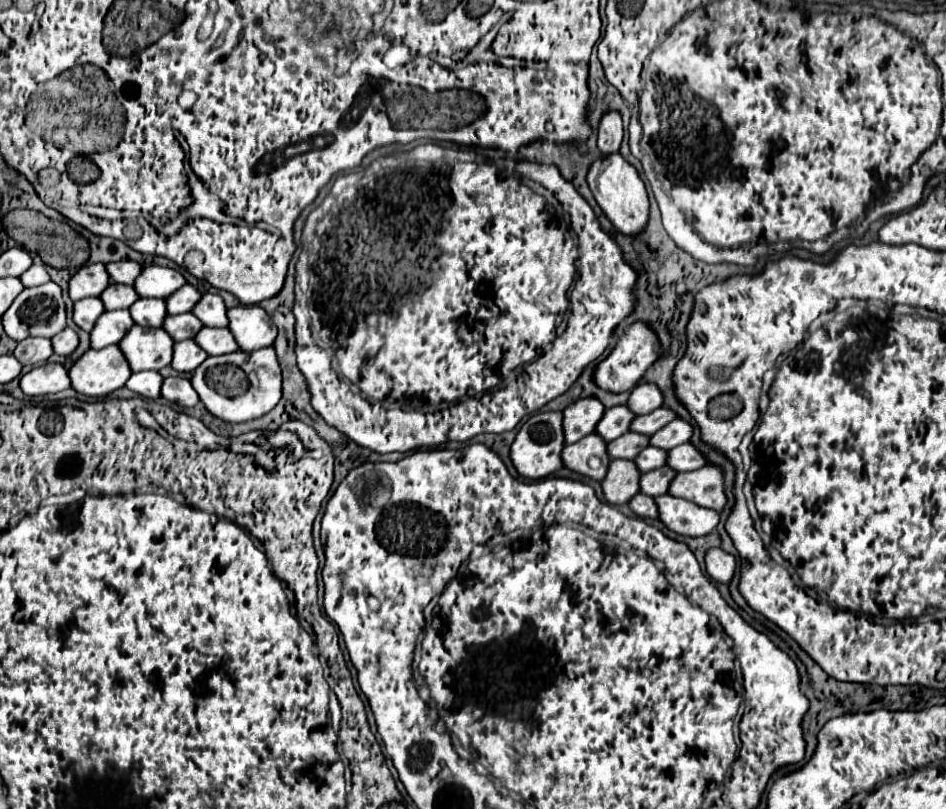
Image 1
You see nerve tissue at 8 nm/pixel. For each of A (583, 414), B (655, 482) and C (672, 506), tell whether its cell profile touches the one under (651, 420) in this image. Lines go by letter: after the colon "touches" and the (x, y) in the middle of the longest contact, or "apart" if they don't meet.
A: apart
B: apart
C: apart

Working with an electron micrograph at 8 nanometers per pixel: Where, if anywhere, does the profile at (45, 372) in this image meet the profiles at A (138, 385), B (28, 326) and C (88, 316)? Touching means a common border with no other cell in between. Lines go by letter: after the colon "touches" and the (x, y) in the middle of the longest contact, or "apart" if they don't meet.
A: apart
B: apart
C: apart

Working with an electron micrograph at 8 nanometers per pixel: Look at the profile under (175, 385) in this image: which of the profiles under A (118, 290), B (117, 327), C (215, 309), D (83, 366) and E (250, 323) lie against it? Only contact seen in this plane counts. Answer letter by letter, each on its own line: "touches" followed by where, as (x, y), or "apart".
A: apart
B: apart
C: apart
D: apart
E: apart

